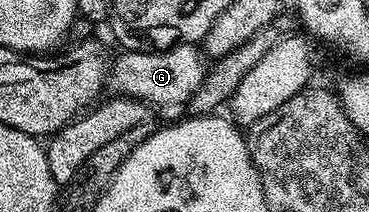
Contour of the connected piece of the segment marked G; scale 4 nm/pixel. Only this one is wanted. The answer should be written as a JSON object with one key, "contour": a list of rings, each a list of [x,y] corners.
{"contour":[[[177,43],[174,47],[143,50],[147,51],[127,51],[116,59],[114,56],[107,72],[106,86],[112,87],[115,95],[127,95],[130,99],[139,99],[148,105],[186,104],[203,83],[205,63],[203,67],[204,56],[200,48],[189,43]]]}

